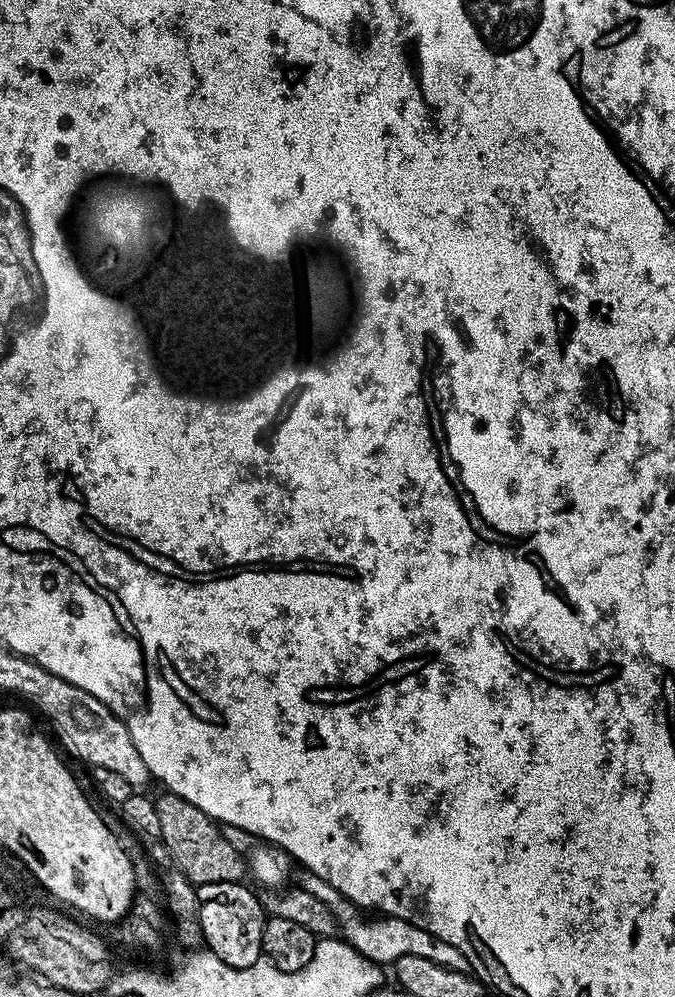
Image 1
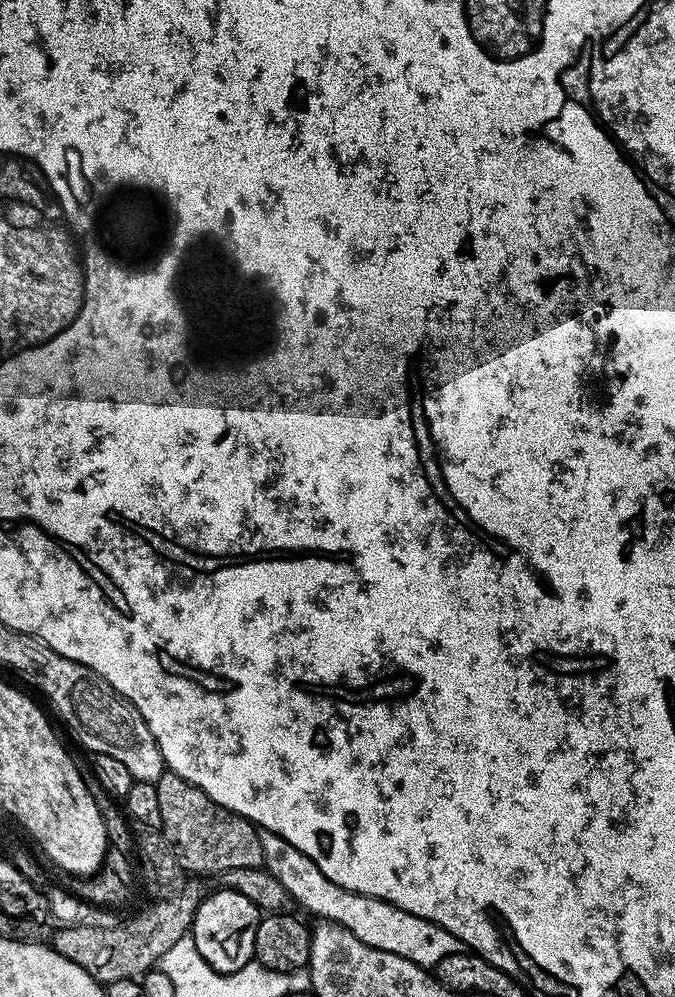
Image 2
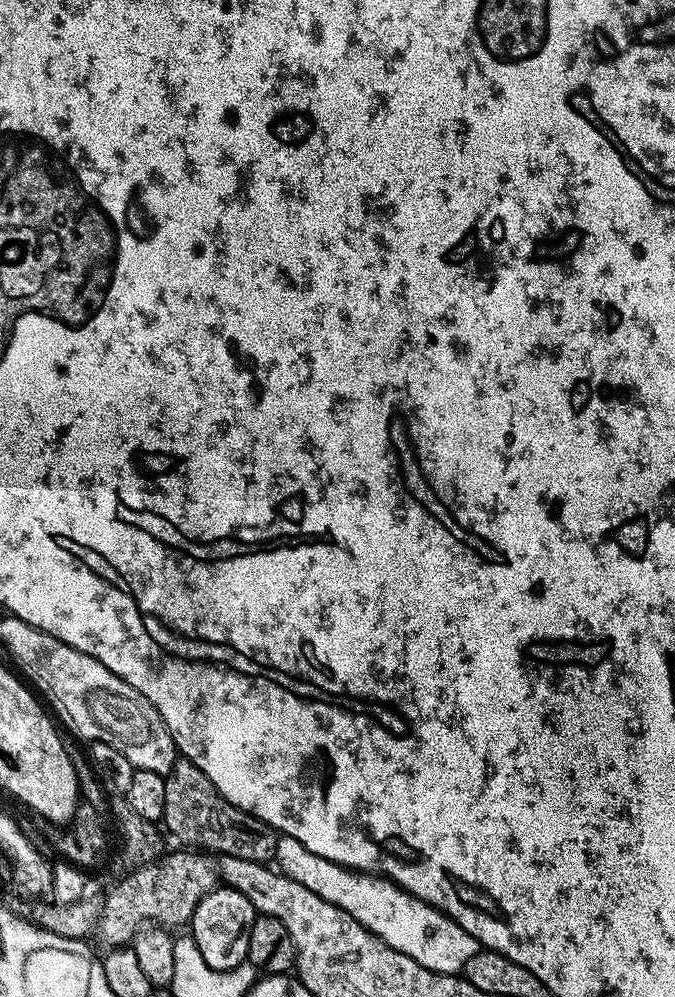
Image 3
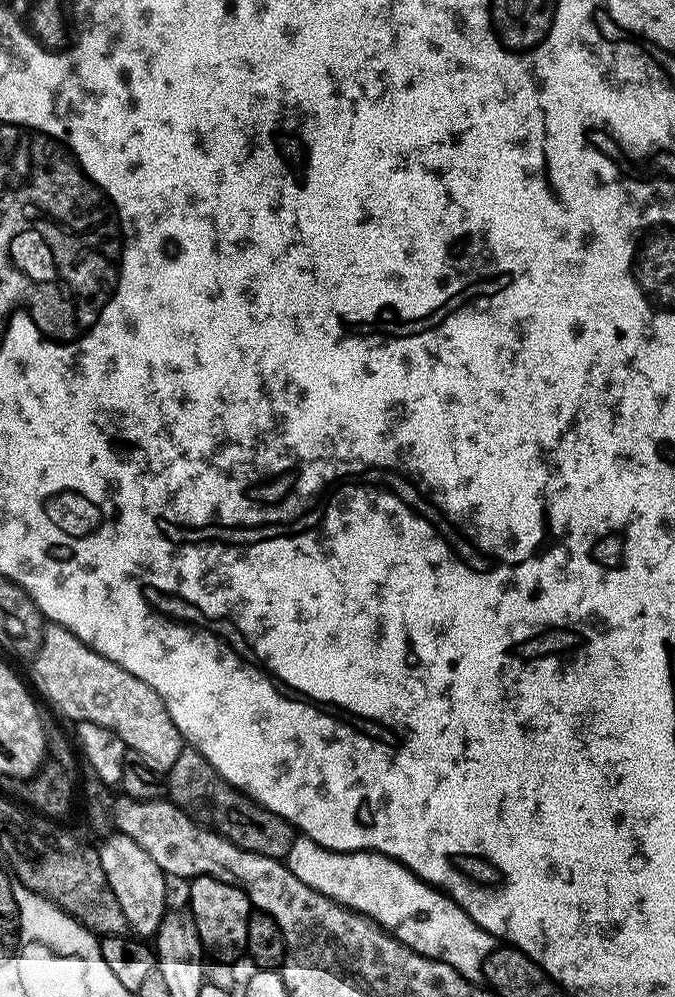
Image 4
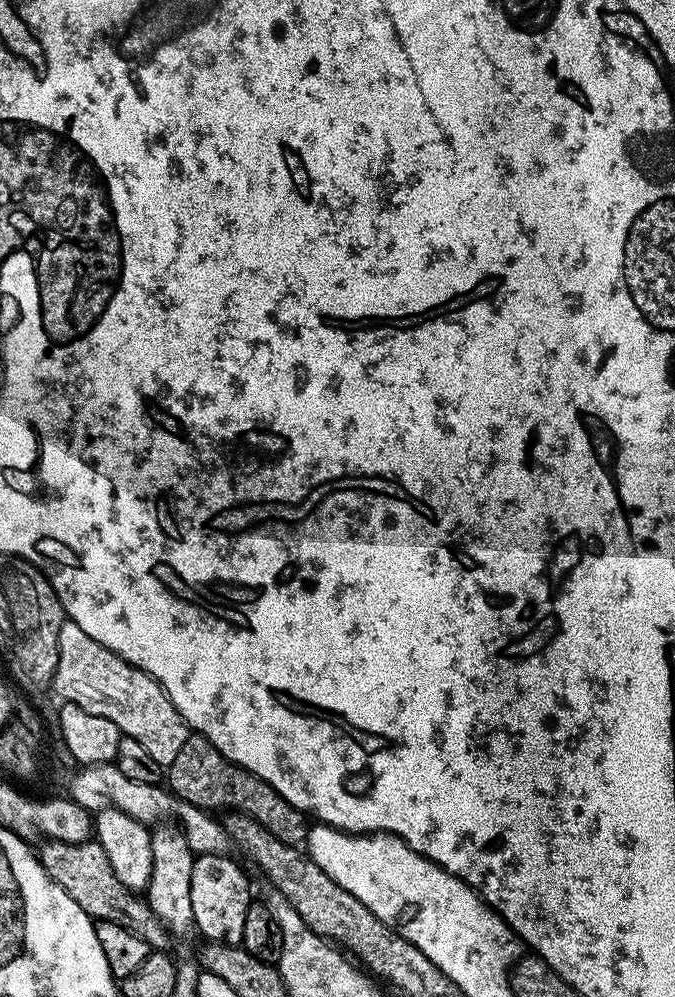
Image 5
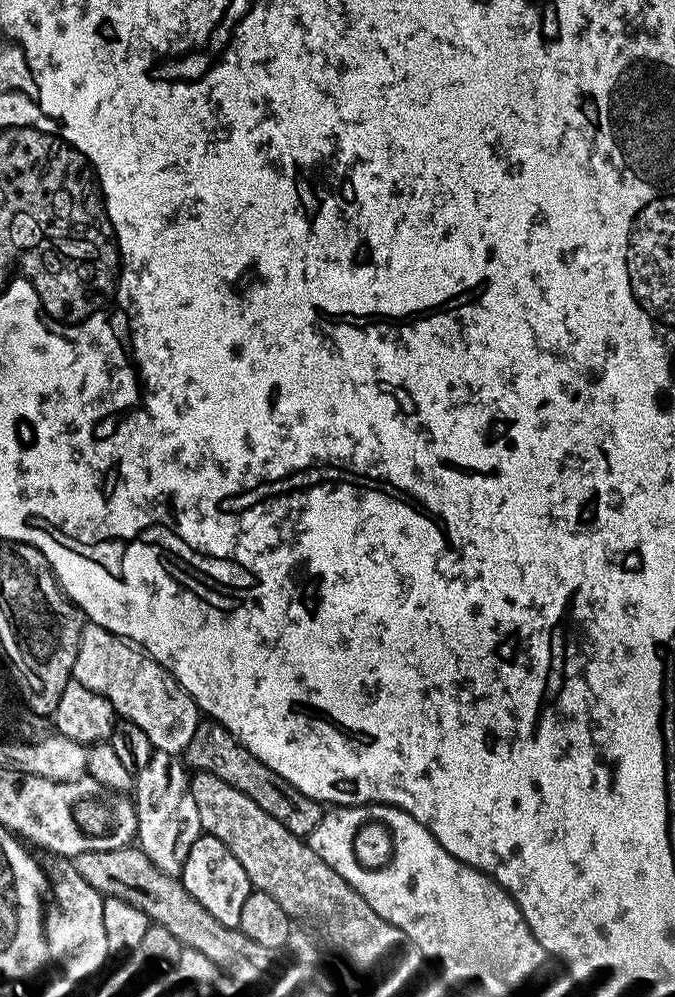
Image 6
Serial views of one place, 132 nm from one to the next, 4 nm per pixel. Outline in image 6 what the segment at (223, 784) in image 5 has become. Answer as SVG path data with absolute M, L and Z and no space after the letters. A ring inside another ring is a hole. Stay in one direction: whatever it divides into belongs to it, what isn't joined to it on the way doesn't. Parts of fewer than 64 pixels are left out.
M201 719L198 730L194 730L194 738L190 738L190 746L182 753L182 759L189 769L218 774L222 782L230 782L230 786L234 786L234 790L242 790L246 798L254 798L254 802L258 802L258 806L262 806L262 810L266 810L270 818L278 818L278 822L282 822L282 826L286 826L286 830L296 836L308 837L314 826L322 822L326 808L321 801L302 794L302 790L290 786L286 778L274 774L270 766L258 762L258 758L254 758L254 754L250 754L246 746L236 741L234 734L227 732L214 720Z

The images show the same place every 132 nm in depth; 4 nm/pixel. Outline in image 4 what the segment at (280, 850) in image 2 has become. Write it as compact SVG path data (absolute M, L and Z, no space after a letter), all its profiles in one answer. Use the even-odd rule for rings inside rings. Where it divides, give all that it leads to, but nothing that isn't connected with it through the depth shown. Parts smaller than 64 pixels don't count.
M303 834L297 835L294 846L290 846L286 863L294 878L367 916L419 956L446 962L470 981L481 979L494 937L474 923L449 896L414 875L405 864L380 852L332 852Z

